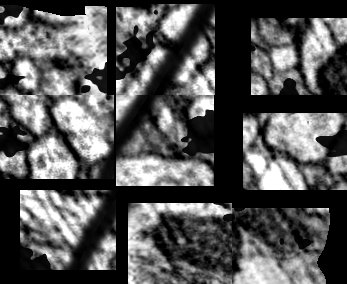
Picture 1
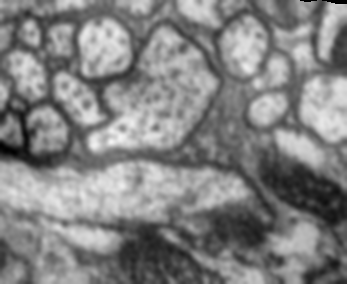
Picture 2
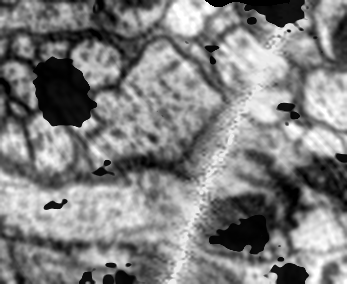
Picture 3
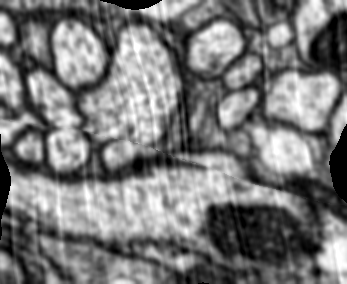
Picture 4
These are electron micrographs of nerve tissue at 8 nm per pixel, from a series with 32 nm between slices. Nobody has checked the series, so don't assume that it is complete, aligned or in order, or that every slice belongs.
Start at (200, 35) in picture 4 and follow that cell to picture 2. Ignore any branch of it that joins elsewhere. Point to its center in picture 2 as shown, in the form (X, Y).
(243, 46)

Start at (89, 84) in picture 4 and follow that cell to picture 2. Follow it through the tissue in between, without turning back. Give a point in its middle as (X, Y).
(106, 47)

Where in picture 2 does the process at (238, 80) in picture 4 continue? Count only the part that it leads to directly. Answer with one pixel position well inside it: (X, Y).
(278, 66)

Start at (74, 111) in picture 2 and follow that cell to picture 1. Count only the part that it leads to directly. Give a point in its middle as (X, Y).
(85, 133)

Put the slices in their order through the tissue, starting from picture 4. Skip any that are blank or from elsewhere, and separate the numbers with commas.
4, 1, 3, 2

